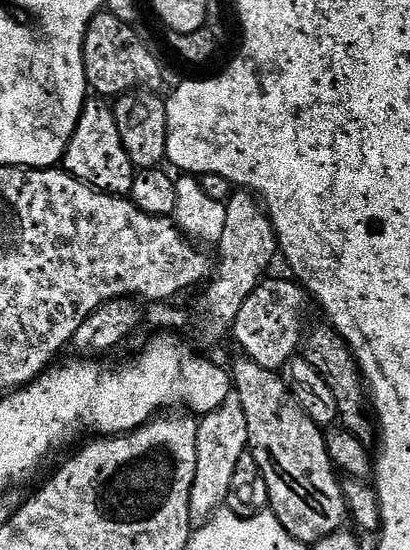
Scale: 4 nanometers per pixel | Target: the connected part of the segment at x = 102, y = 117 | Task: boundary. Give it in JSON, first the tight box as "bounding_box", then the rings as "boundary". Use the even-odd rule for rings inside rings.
{"bounding_box":[63,100,135,197],"boundary":[[[86,100],[69,146],[65,148],[63,168],[77,181],[82,181],[99,193],[111,193],[114,197],[132,194],[135,170],[123,147],[123,139],[119,139],[119,127],[115,123],[113,106],[108,100]]]}

